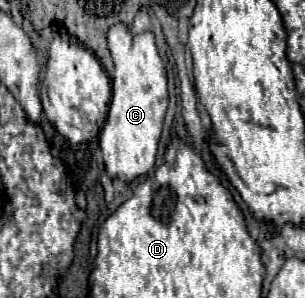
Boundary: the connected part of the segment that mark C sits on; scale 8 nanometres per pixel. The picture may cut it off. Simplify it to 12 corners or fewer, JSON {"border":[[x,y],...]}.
{"border":[[108,30],[110,178],[152,170],[168,108],[152,30]]}

